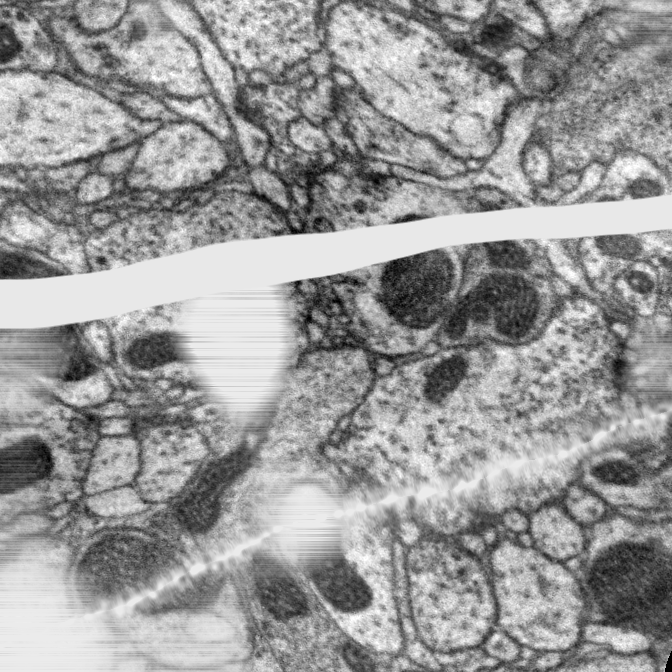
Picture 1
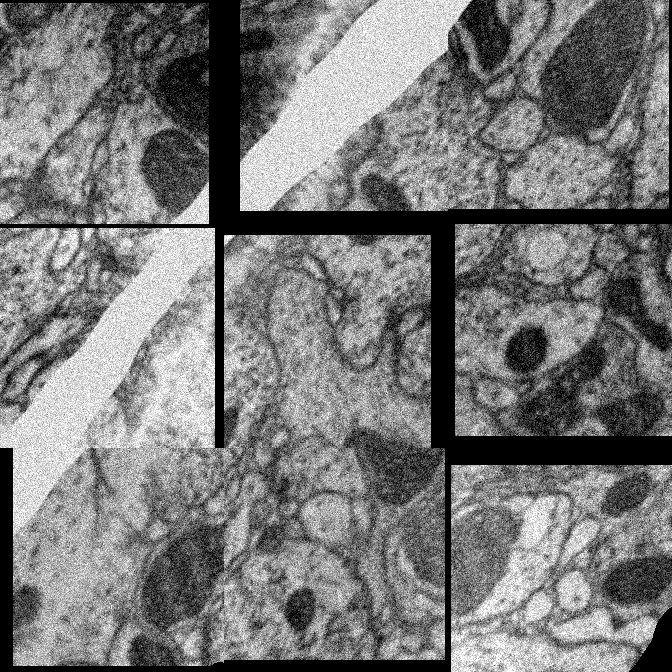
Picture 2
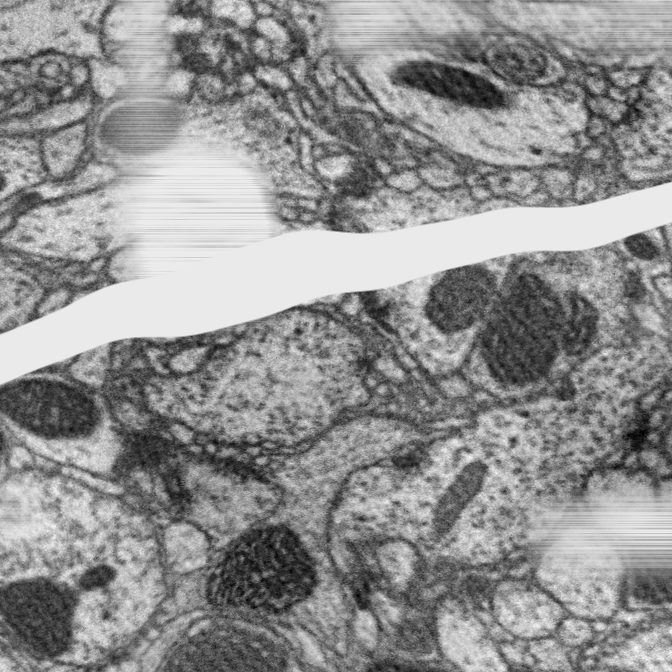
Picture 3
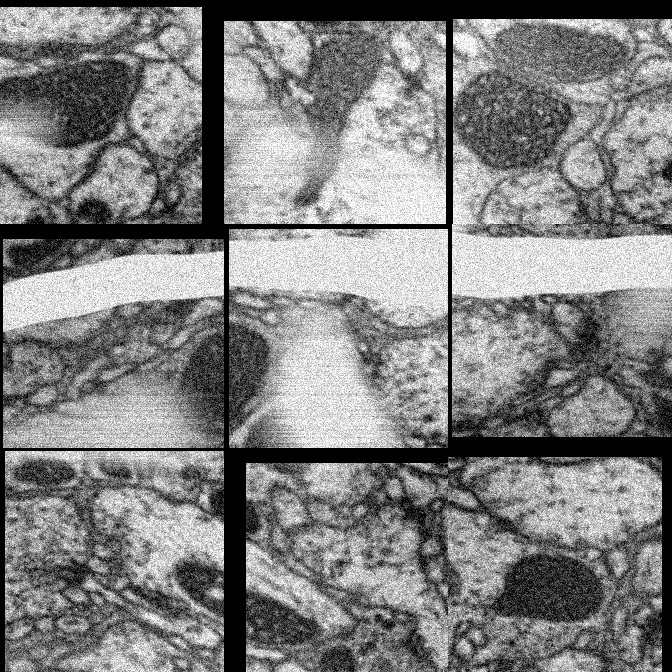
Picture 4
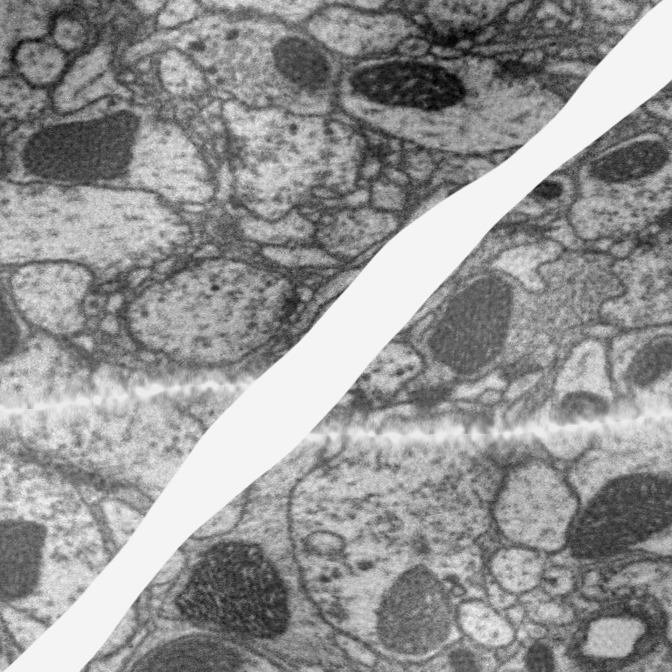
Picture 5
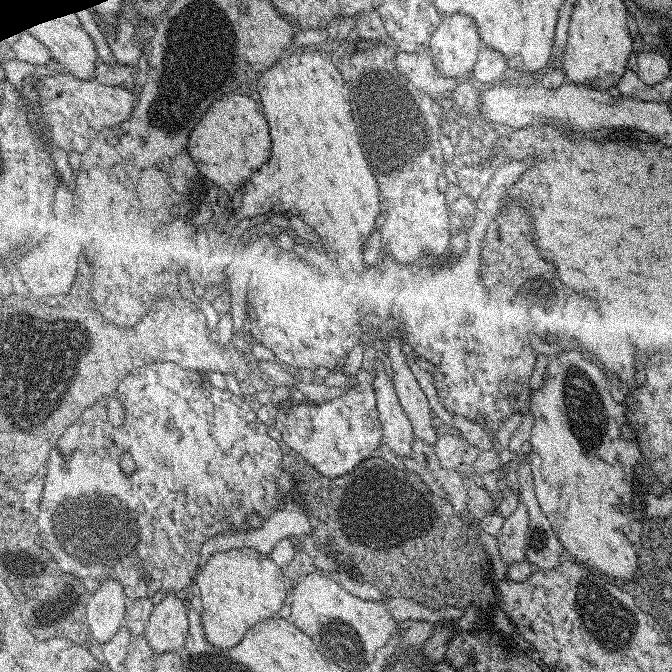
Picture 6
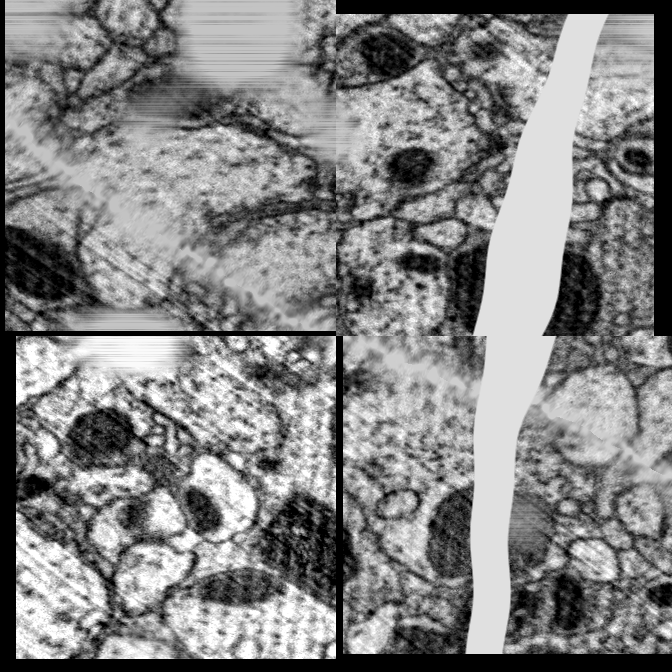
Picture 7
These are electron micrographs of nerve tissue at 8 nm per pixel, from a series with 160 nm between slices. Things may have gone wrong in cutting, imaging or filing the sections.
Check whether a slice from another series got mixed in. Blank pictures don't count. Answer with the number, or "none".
none

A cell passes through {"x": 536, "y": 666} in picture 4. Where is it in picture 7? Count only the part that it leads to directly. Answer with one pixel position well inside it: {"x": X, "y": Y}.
{"x": 77, "y": 41}

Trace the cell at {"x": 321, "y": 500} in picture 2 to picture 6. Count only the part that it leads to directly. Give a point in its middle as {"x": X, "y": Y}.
{"x": 50, "y": 270}

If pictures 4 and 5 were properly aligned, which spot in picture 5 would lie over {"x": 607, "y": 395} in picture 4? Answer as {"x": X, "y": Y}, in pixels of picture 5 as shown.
{"x": 41, "y": 301}

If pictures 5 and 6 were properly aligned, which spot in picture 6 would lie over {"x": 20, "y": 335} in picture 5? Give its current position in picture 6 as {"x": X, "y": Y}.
{"x": 190, "y": 126}

